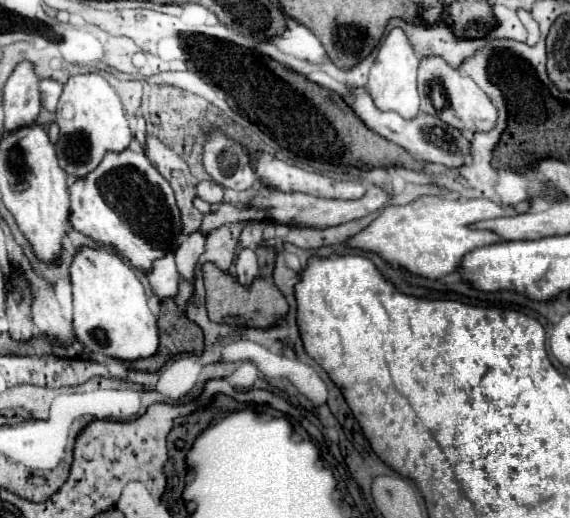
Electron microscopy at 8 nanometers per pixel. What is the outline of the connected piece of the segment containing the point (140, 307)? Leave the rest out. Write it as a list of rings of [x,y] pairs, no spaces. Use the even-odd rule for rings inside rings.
[[[83,247],[75,255],[71,265],[71,285],[73,285],[73,329],[85,351],[97,359],[121,359],[137,361],[153,357],[159,347],[157,319],[147,305],[147,295],[133,267],[107,249]]]

